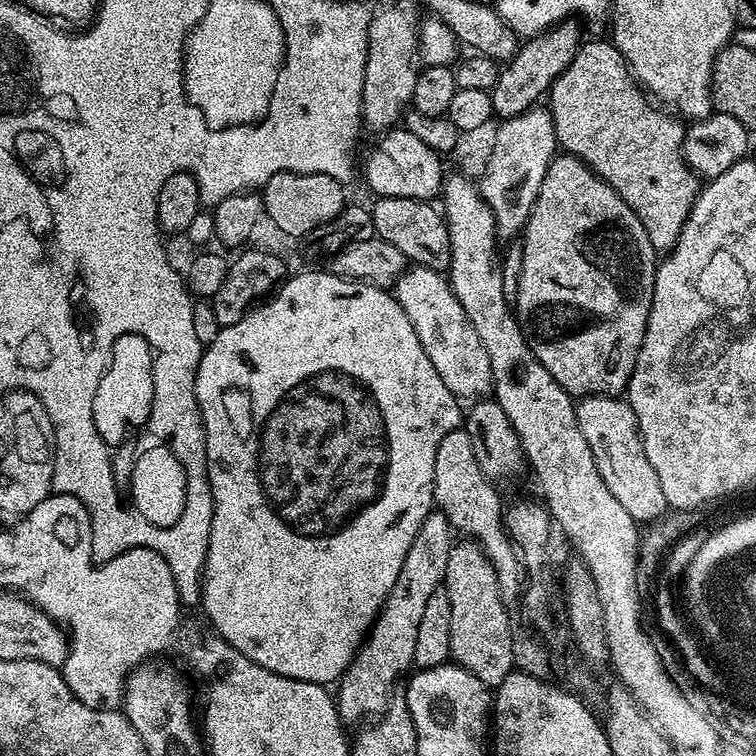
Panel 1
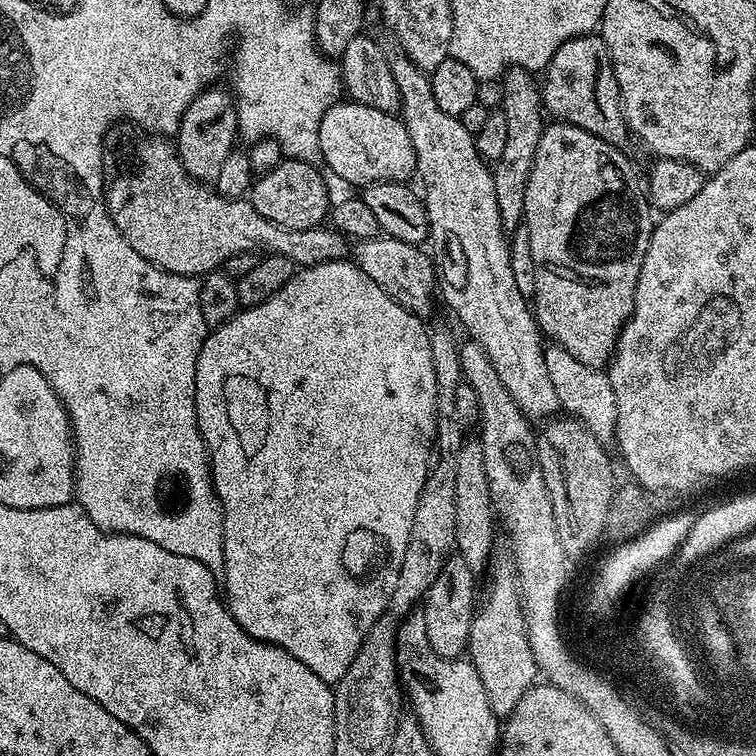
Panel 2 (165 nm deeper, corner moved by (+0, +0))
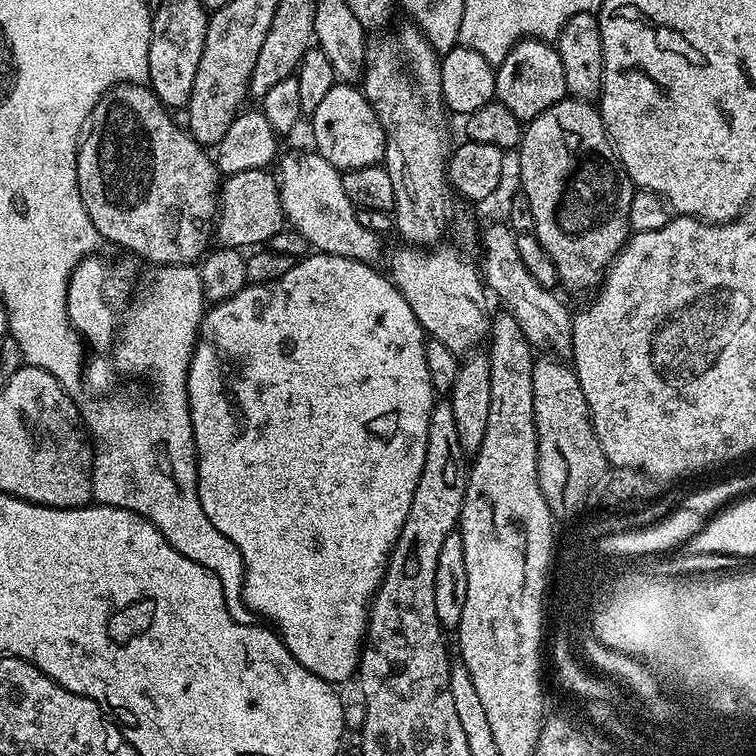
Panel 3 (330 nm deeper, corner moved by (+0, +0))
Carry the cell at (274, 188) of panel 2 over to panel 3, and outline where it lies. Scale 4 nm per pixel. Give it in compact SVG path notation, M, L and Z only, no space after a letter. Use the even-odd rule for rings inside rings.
M268 168L242 170L238 174L228 176L221 183L214 221L214 236L215 239L220 239L217 241L221 245L248 250L253 246L267 245L274 238L274 234L285 231L280 185L277 177L273 173L271 176L270 173Z

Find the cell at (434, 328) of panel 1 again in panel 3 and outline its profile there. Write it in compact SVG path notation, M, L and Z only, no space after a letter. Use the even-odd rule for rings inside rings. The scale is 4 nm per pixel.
M315 150L283 156L278 160L278 183L284 218L291 231L302 234L317 253L376 262L380 256L381 237L358 222L357 208L346 198L346 190L342 190L340 169L326 162Z

